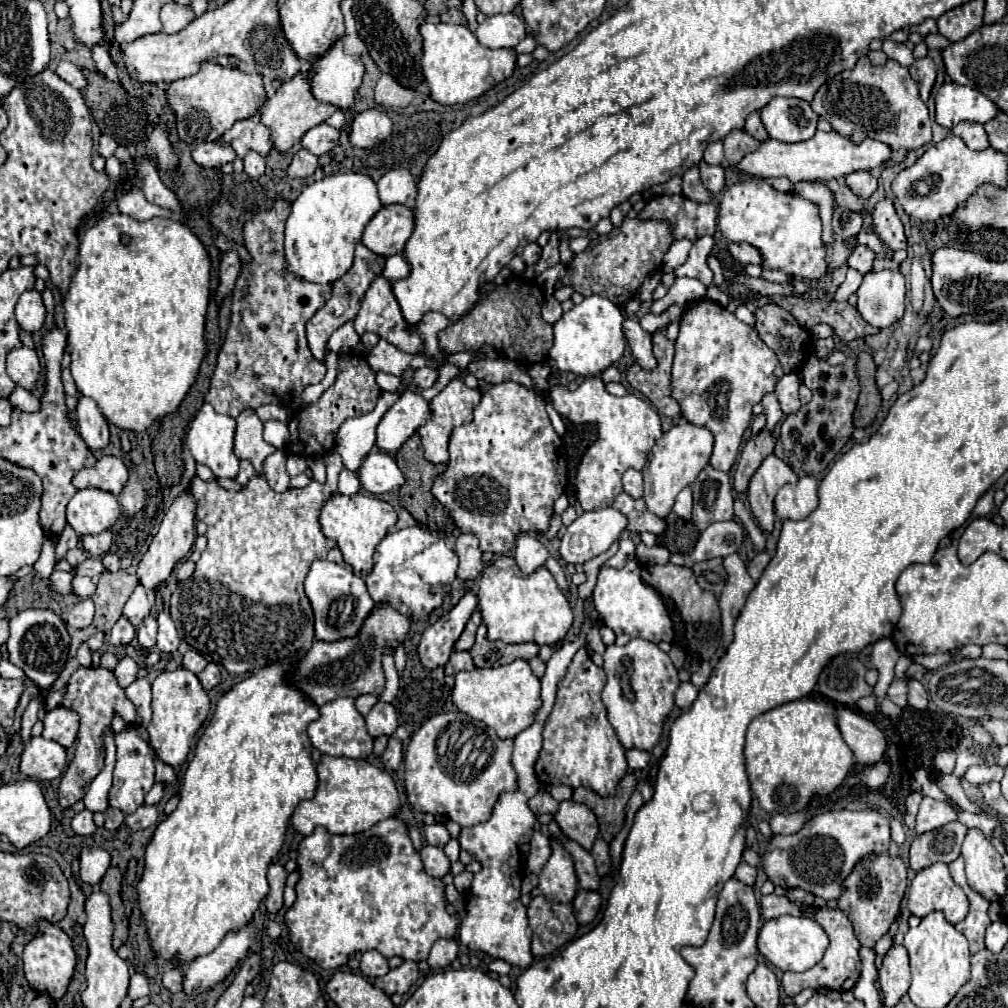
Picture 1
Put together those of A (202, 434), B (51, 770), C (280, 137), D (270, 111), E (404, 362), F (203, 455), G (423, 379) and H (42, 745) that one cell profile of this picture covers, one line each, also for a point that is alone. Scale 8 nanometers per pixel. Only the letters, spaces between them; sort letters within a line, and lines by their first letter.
A F
B H
C D
E
G

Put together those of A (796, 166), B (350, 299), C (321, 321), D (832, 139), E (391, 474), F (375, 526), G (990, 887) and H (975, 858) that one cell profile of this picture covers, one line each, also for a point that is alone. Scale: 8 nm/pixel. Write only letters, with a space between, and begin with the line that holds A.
A D
B C
E
F
G H

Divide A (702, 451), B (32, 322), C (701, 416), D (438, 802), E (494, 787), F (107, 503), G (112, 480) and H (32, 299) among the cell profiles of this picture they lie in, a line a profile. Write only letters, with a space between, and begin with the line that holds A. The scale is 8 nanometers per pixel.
A
B H
C
D E
F
G

